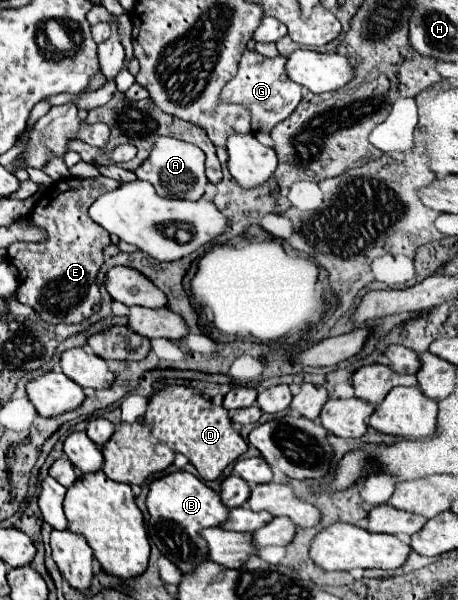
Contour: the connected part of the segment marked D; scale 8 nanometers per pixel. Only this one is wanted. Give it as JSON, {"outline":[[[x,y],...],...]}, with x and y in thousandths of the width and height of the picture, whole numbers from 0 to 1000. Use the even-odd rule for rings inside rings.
{"outline":[[[362,640],[323,667],[323,680],[310,700],[297,700],[288,707],[266,703],[240,727],[236,740],[223,743],[223,783],[245,800],[262,800],[275,807],[310,807],[328,790],[367,780],[380,767],[380,757],[397,753],[415,770],[428,773],[445,800],[472,800],[485,783],[541,747],[524,720],[507,713],[507,703],[515,710],[563,703],[572,683],[563,677],[550,677],[559,670],[559,660],[563,650],[555,643],[515,640],[489,660],[489,677],[472,677],[463,673],[463,667],[450,667],[441,657],[424,653],[410,643]],[[498,683],[515,683],[507,690],[507,700],[498,693]]]}

